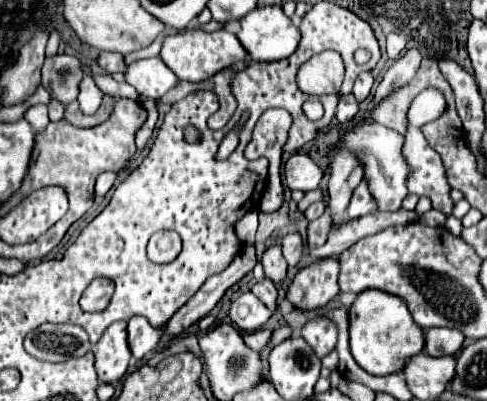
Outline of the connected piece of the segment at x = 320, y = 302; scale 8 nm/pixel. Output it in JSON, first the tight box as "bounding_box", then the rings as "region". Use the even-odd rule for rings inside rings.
{"bounding_box":[286,259,340,311],"region":[[[336,259],[314,261],[300,269],[286,291],[286,299],[300,311],[314,311],[326,307],[338,293],[340,265]]]}

